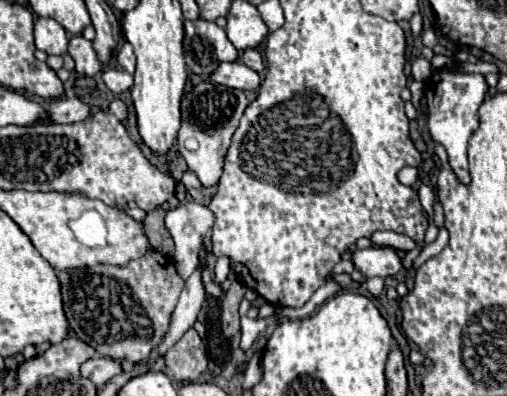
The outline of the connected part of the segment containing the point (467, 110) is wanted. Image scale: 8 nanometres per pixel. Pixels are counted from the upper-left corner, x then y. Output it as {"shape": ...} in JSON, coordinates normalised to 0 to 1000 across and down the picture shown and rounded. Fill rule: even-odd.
{"shape":[[[878,177],[866,187],[866,207],[858,212],[858,227],[846,247],[842,318],[846,318],[850,348],[878,369],[878,379],[886,389],[886,414],[913,465],[925,465],[925,455],[929,455],[925,419],[921,419],[921,359],[925,359],[929,338],[941,328],[941,313],[945,313],[941,273],[949,268],[961,227],[964,227],[964,217],[957,207],[957,192],[949,192],[949,187],[893,187],[893,182]]]}

